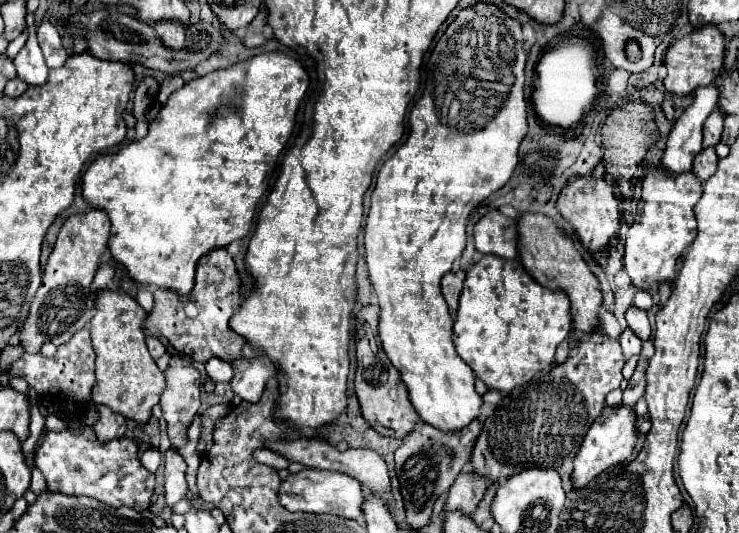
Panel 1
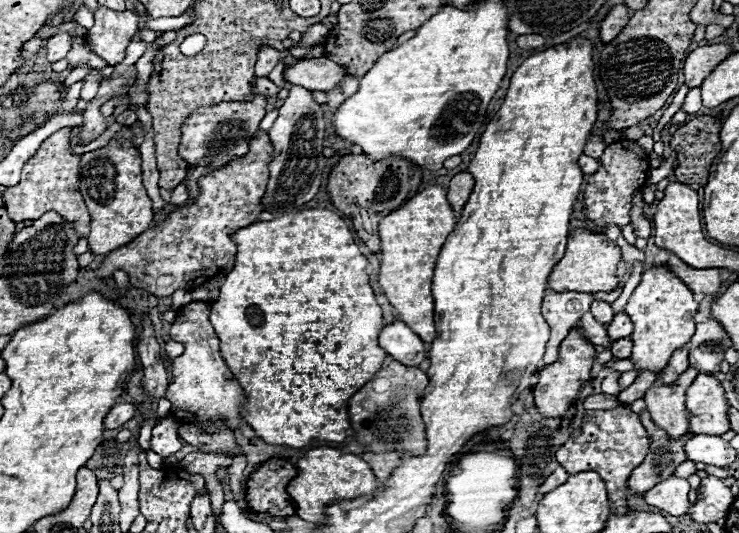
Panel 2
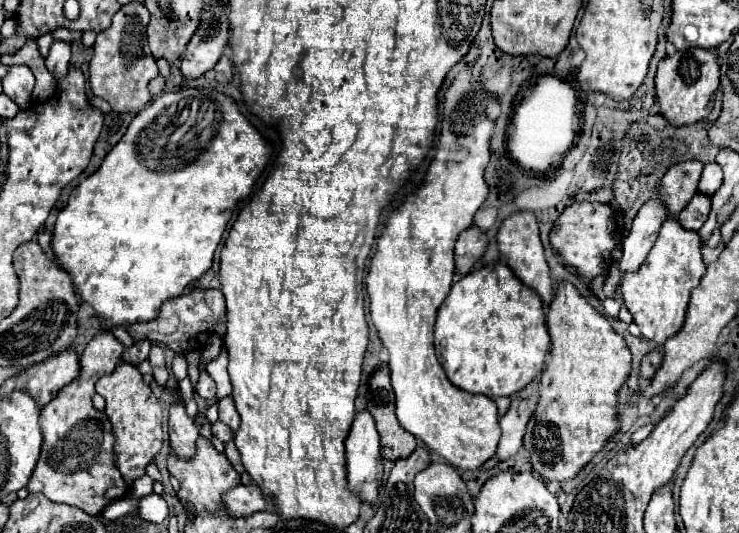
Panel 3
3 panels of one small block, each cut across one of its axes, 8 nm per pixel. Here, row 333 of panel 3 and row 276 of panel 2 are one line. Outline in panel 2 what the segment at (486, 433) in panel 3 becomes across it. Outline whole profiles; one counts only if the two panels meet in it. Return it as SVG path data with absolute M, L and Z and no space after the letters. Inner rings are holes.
M442 186L424 188L406 204L384 216L378 226L382 240L382 262L378 274L380 288L396 308L398 318L408 324L424 342L432 342L436 336L434 298L430 294L430 284L436 258L454 226L456 214L452 212Z

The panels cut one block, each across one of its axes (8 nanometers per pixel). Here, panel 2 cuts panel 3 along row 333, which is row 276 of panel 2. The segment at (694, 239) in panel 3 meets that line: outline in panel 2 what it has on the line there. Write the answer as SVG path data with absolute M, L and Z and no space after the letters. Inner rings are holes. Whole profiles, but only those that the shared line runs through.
M664 264L652 266L642 272L642 280L632 292L626 314L634 322L634 332L630 334L634 348L630 360L636 364L636 370L664 370L674 350L682 348L694 332L694 314L698 304L694 302L692 290L670 272Z

